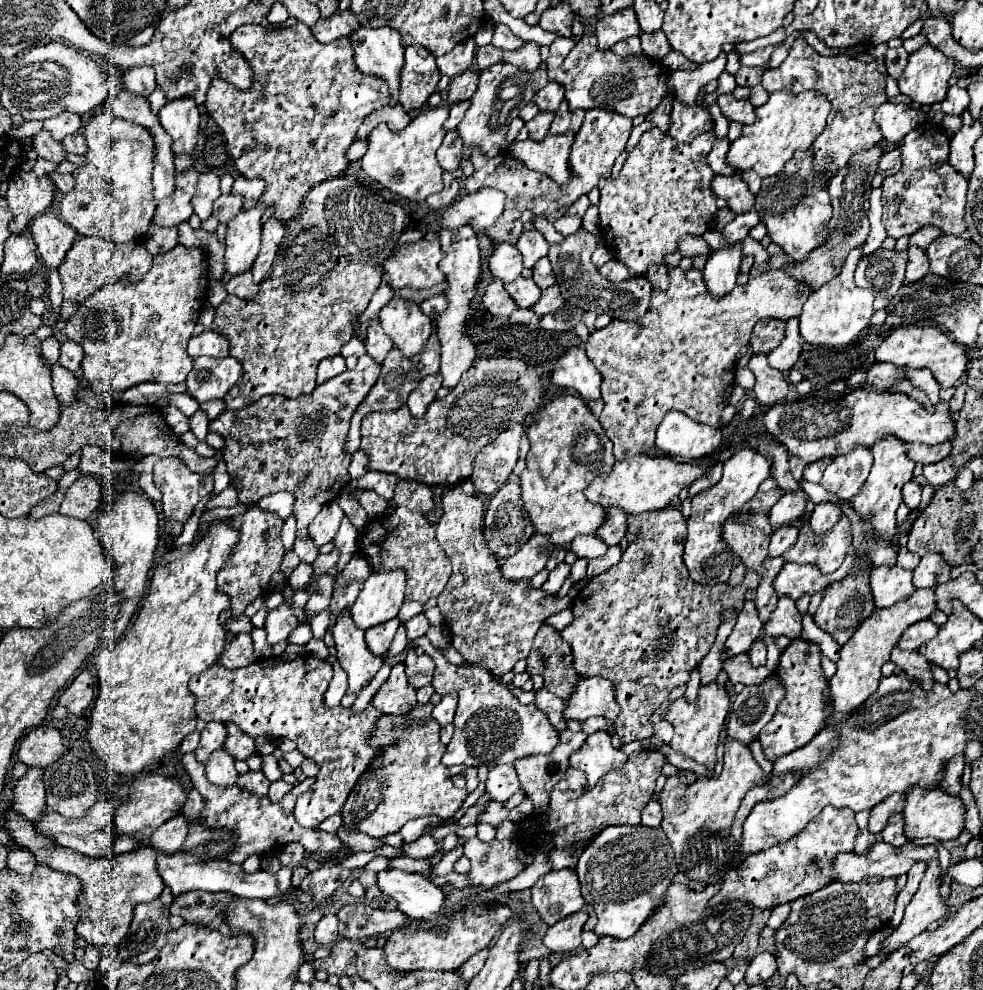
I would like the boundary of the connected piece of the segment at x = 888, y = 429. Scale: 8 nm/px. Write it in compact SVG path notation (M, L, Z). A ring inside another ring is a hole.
M791 389L783 403L767 409L763 423L767 433L775 435L791 455L803 459L805 463L813 463L823 457L845 455L857 445L873 447L875 441L887 435L907 443L919 441L929 445L955 439L955 419L951 417L949 403L939 401L929 411L923 403L911 399L905 393L881 393L867 389L855 389L837 397L825 389L815 389L801 397Z

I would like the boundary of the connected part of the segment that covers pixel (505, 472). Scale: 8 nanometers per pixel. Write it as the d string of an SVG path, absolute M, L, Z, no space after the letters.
M515 423L479 451L471 475L477 493L493 495L509 481L509 475L519 459L519 439L523 431L523 425Z

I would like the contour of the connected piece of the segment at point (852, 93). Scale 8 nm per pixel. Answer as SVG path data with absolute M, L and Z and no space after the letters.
M799 37L791 51L789 57L777 67L777 69L765 69L761 85L765 87L767 93L775 91L791 91L791 93L801 93L801 91L819 91L825 99L833 103L833 109L827 117L827 125L821 135L815 137L813 155L815 155L815 171L819 175L827 175L831 179L835 171L843 169L851 155L867 151L881 143L881 131L877 123L873 121L873 113L879 105L887 101L885 95L885 61L883 57L865 63L847 55L835 55L835 57L823 57L819 55L803 37Z

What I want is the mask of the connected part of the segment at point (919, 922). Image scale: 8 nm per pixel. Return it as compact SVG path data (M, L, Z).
M935 859L935 863L927 863L921 887L907 905L901 925L895 927L887 939L883 939L881 951L877 955L887 957L893 949L899 949L903 943L923 933L929 923L939 921L947 913L947 905L939 897L939 883L937 883L939 875L941 875L939 859Z

